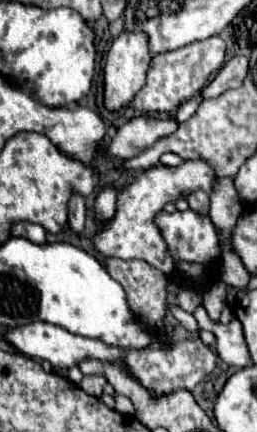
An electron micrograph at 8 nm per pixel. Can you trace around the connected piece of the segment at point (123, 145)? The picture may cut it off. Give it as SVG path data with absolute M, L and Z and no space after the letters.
M146 116L132 118L124 126L118 128L118 134L106 148L106 154L130 160L132 156L138 156L140 152L150 148L156 140L164 136L172 136L176 128L178 128L178 122L172 118L168 120L146 118Z

